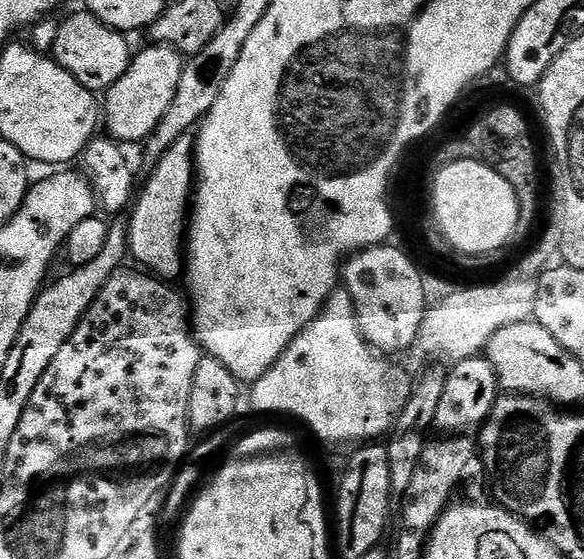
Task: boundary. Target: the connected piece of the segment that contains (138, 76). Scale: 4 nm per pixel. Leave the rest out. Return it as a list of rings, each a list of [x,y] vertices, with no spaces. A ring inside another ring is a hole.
[[[151,43],[149,47],[143,52],[133,53],[128,70],[124,70],[124,78],[120,78],[120,82],[104,93],[104,128],[111,132],[106,131],[115,141],[123,145],[141,145],[149,140],[160,118],[168,114],[172,98],[176,98],[176,86],[180,86],[184,57],[176,49],[163,44]]]

